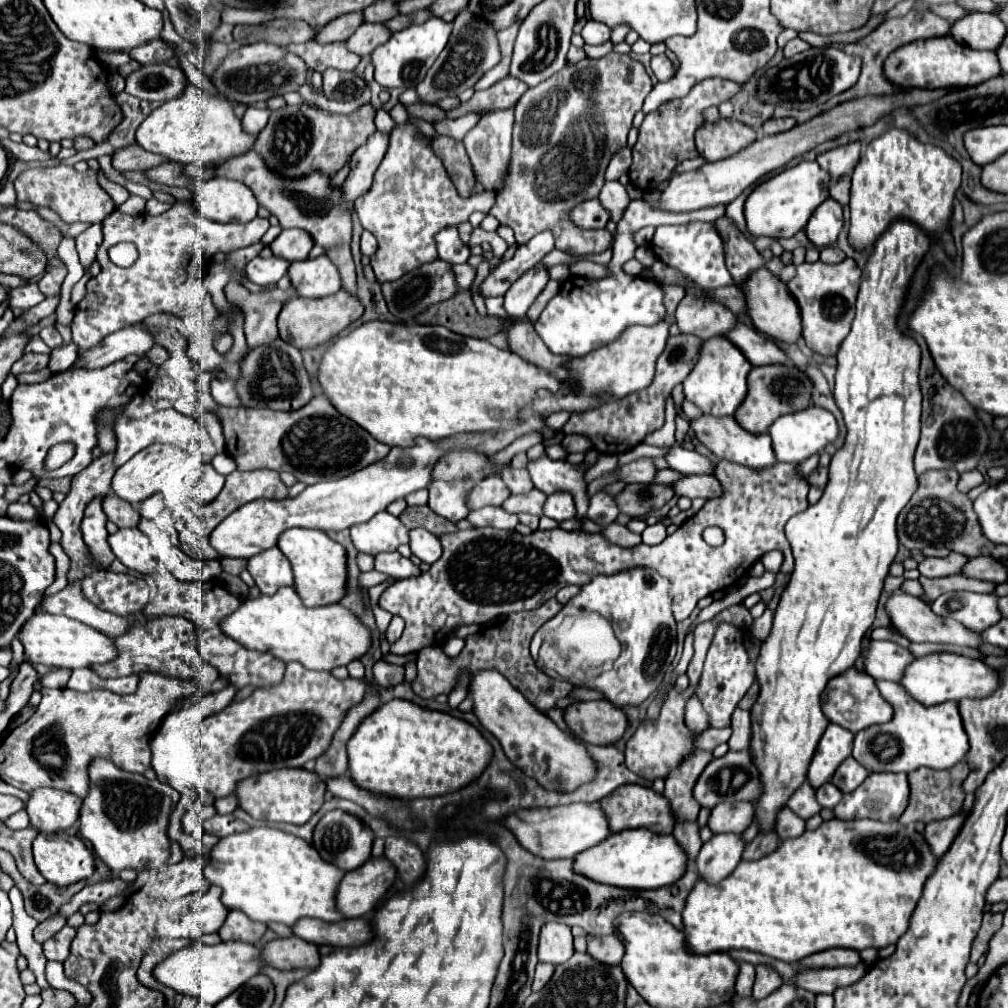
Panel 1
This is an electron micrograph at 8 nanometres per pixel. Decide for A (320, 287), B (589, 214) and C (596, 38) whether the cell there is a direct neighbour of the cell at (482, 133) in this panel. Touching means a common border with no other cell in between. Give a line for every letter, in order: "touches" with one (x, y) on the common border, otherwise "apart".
A: apart
B: apart
C: apart

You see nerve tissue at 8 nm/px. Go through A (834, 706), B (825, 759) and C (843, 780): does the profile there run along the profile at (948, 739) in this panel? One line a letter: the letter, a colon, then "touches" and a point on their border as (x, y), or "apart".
A: touches (887, 702)
B: touches (852, 744)
C: touches (859, 763)

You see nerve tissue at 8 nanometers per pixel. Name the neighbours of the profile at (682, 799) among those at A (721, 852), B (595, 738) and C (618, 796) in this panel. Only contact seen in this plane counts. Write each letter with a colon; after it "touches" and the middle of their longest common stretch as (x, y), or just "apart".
A: apart
B: apart
C: touches (669, 807)

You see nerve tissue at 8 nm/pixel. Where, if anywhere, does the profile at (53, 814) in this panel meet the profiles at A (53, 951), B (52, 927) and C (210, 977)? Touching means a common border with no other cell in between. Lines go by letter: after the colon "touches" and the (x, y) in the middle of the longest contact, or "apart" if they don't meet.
A: apart
B: apart
C: apart

